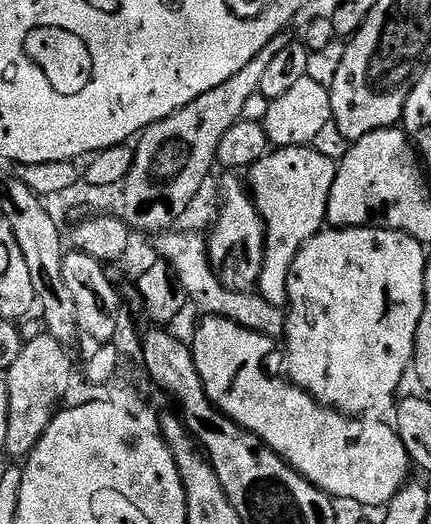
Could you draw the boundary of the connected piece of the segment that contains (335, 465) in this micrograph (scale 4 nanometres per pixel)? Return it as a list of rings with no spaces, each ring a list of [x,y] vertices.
[[[207,316],[195,330],[193,353],[195,367],[203,381],[203,390],[211,403],[226,418],[232,418],[242,430],[255,434],[277,456],[284,458],[305,480],[330,494],[332,499],[344,498],[347,502],[360,502],[363,506],[386,507],[397,496],[397,492],[409,481],[407,473],[413,470],[413,463],[401,444],[399,434],[390,421],[382,422],[376,416],[352,416],[340,414],[338,410],[315,401],[294,382],[283,378],[270,378],[263,365],[271,354],[272,339],[242,327],[232,319]]]

